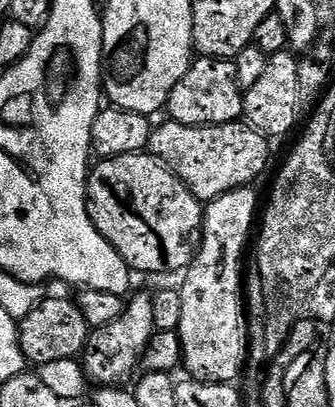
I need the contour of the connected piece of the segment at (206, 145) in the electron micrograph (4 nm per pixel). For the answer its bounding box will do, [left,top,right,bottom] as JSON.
[148,119,270,203]

